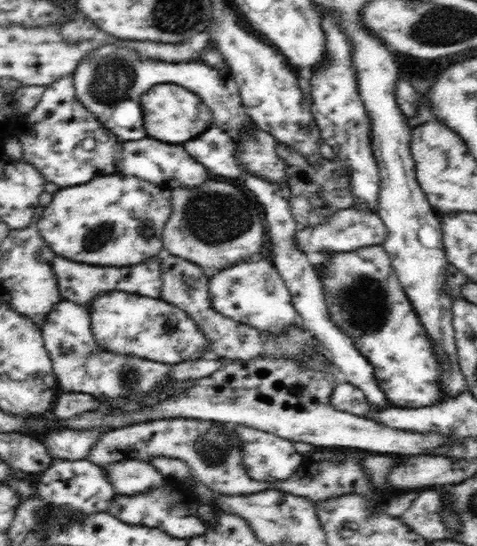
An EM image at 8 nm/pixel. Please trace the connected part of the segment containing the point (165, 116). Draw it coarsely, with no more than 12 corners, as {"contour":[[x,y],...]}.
{"contour":[[179,85],[141,99],[149,137],[183,143],[213,125],[210,107]]}

